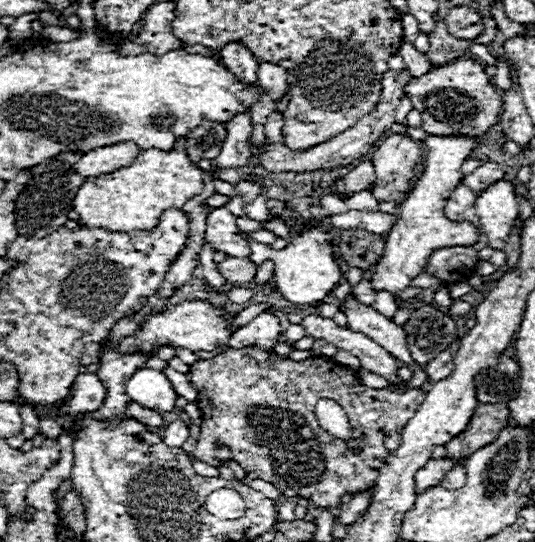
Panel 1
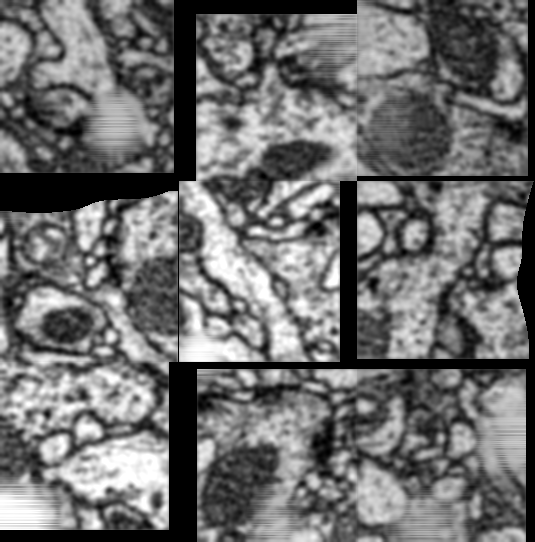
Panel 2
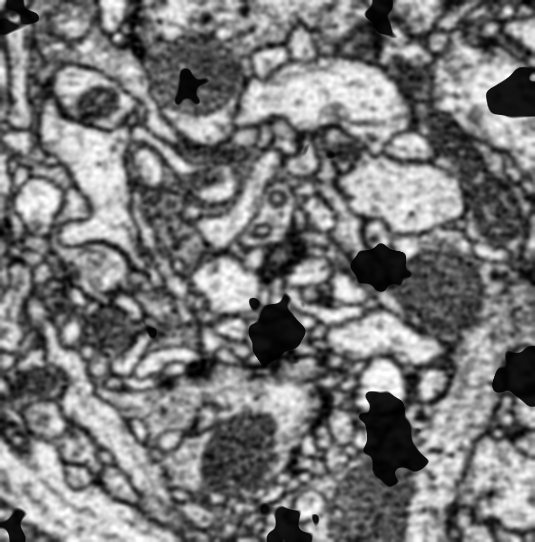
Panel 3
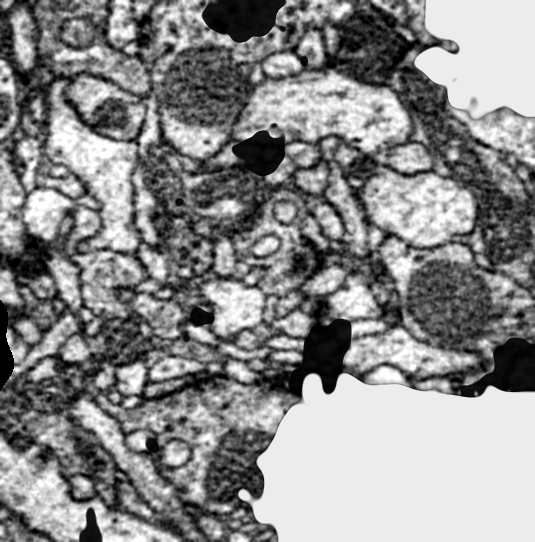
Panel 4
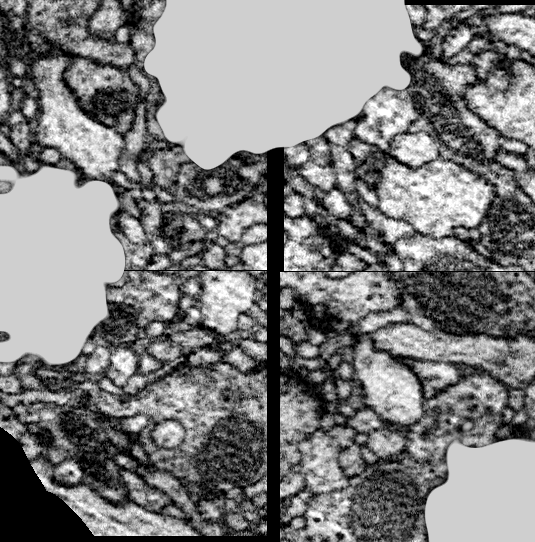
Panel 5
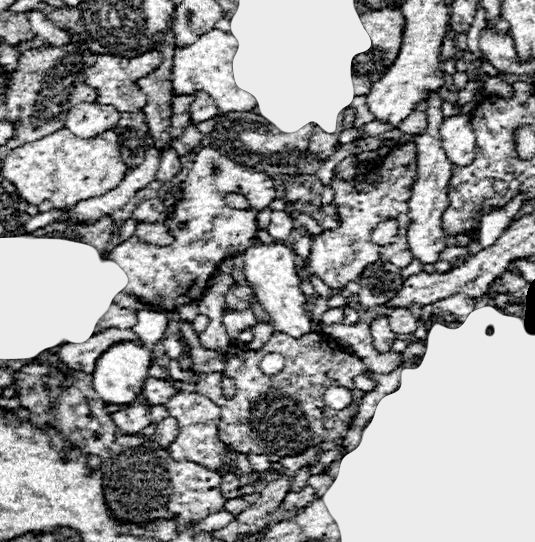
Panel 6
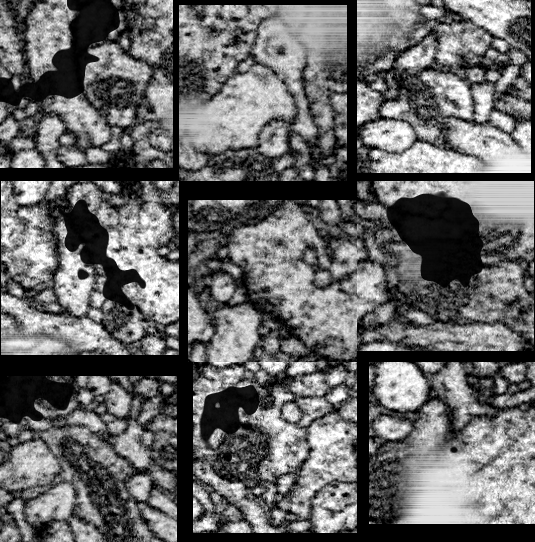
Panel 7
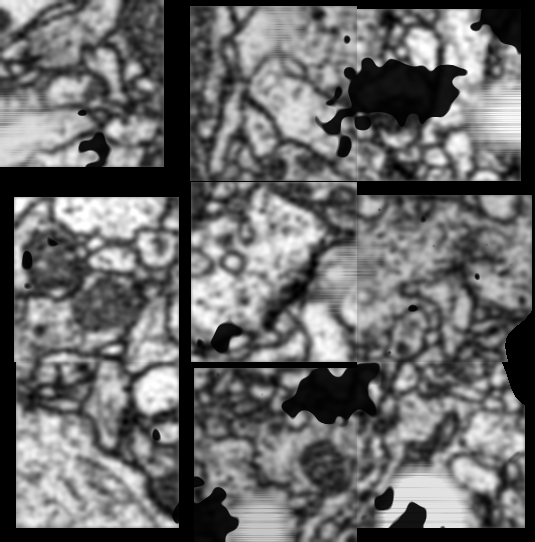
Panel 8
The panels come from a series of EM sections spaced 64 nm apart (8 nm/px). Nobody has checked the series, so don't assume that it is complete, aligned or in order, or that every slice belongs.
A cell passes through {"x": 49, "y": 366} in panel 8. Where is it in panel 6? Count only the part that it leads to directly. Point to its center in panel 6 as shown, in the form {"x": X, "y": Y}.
{"x": 3, "y": 379}

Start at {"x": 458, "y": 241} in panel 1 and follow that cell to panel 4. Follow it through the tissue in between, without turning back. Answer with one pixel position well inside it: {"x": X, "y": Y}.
{"x": 105, "y": 166}

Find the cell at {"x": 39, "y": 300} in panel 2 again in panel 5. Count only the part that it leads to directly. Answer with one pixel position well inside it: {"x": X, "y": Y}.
{"x": 109, "y": 95}

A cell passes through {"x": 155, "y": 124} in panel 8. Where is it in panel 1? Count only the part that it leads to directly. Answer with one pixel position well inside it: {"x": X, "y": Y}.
{"x": 102, "y": 161}

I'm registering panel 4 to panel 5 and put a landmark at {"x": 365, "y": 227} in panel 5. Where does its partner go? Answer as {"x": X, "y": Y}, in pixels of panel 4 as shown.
{"x": 356, "y": 235}

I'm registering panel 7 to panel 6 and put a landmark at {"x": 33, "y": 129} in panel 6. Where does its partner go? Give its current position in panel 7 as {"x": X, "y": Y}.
{"x": 449, "y": 141}

